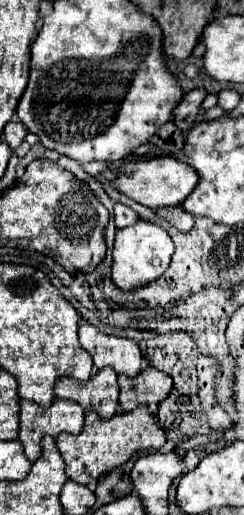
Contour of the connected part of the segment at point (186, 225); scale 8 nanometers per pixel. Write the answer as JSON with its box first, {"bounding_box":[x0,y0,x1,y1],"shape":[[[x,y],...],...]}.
{"bounding_box":[156,207,194,231],"shape":[[[168,207],[168,209],[158,209],[156,211],[160,217],[166,217],[166,221],[170,221],[172,227],[176,227],[178,231],[190,231],[194,225],[194,217],[186,215],[182,211],[182,207]]]}

